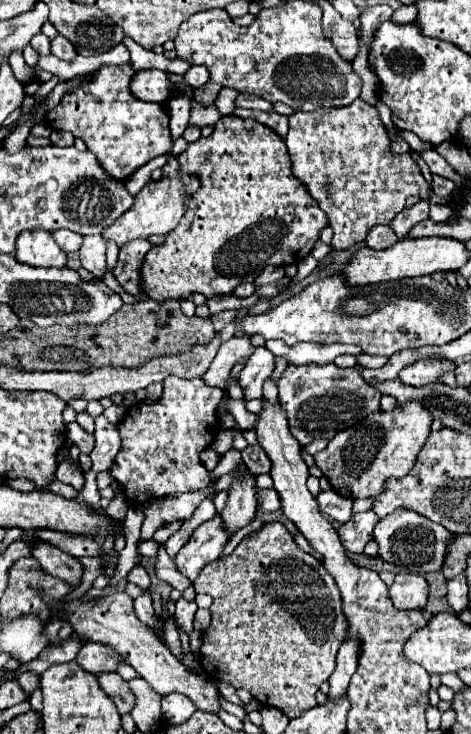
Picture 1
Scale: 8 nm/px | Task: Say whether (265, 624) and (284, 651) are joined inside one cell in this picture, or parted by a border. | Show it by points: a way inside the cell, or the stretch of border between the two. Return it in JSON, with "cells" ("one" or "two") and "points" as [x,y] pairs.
{"cells":"one","points":[[276,637]]}

